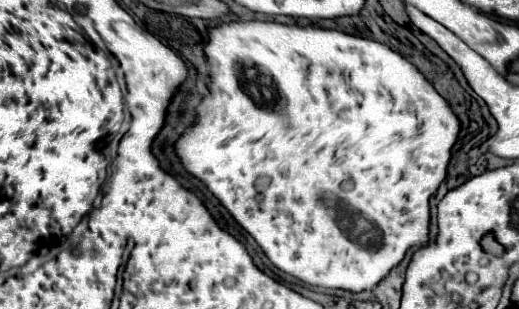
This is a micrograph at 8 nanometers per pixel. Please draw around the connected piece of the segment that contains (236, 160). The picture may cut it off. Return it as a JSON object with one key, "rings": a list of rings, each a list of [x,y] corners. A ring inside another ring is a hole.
{"rings":[[[230,21],[208,27],[208,43],[204,45],[204,55],[210,67],[208,95],[200,103],[196,121],[176,141],[174,145],[176,155],[182,167],[190,175],[198,177],[212,191],[212,195],[228,209],[228,213],[236,219],[236,223],[250,237],[254,237],[254,241],[262,247],[264,255],[280,271],[312,287],[362,293],[376,287],[404,259],[410,247],[428,241],[430,197],[438,191],[440,183],[446,179],[446,169],[452,159],[452,147],[456,145],[460,133],[460,119],[456,117],[448,101],[436,93],[436,89],[406,57],[402,57],[398,51],[374,39],[364,39],[336,29],[282,25],[274,21]],[[349,215],[366,221],[366,223],[358,223],[360,227],[356,231],[356,239],[352,239],[340,227],[339,219]]]}

